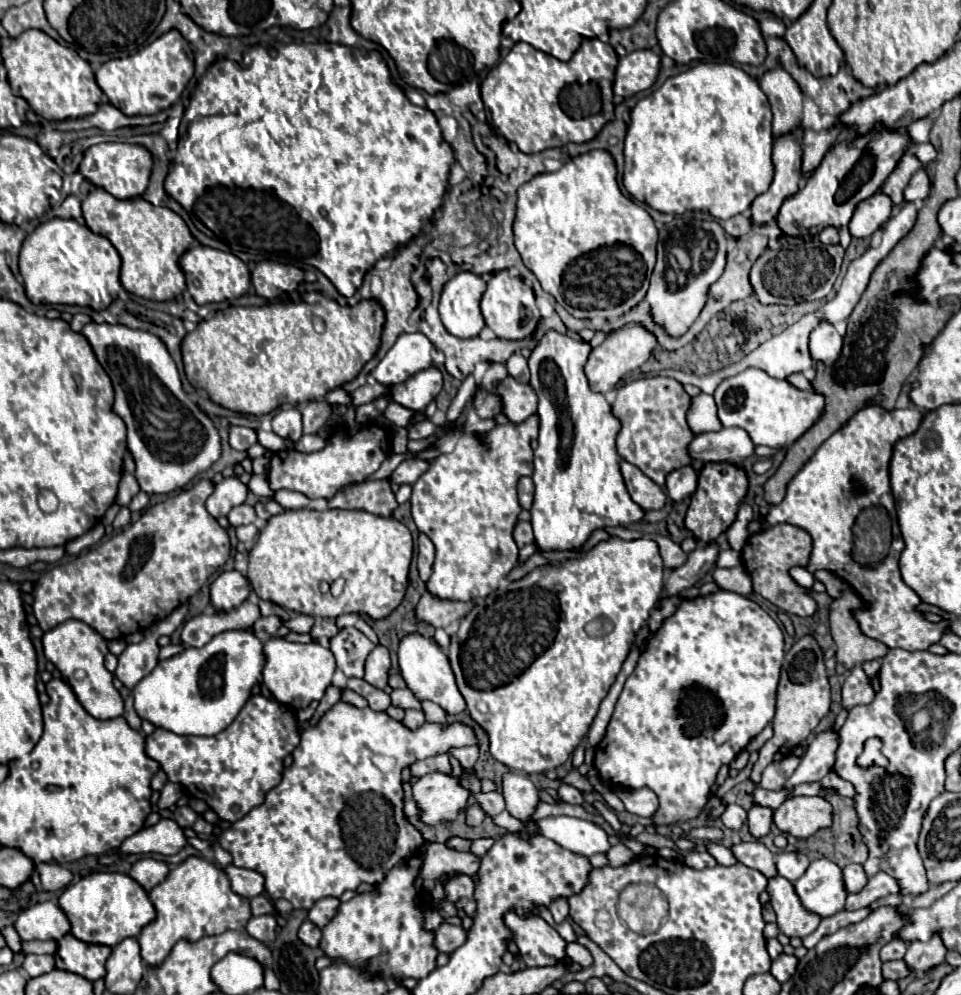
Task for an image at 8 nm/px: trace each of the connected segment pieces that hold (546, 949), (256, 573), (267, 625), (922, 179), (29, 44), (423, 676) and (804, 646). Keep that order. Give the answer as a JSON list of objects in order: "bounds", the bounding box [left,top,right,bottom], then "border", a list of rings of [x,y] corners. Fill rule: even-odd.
[{"bounds":[504,912,582,972],"border":[[[508,912],[504,916],[504,922],[512,930],[514,942],[526,966],[556,966],[562,962],[570,972],[582,969],[576,962],[568,962],[566,940],[556,932],[554,926],[546,924],[542,918],[530,916],[528,920],[522,920],[514,912]]]},{"bounds":[248,508,412,618],"border":[[[302,508],[302,510],[284,510],[282,514],[276,514],[268,520],[266,528],[258,534],[258,540],[254,544],[254,548],[248,552],[248,580],[254,588],[254,592],[262,598],[262,600],[270,600],[282,608],[288,608],[292,612],[298,612],[298,614],[308,614],[308,616],[324,616],[324,618],[338,618],[340,614],[346,614],[346,612],[356,612],[356,614],[368,614],[370,618],[386,618],[404,598],[404,592],[398,592],[396,590],[396,584],[402,584],[406,586],[408,584],[408,568],[410,568],[410,560],[412,560],[412,534],[410,530],[398,522],[396,518],[382,518],[382,516],[376,516],[376,514],[370,514],[370,512],[360,512],[360,510],[324,510],[324,512],[318,512],[318,510],[310,510],[310,508]],[[336,578],[346,578],[346,586],[344,586],[344,592],[334,598],[330,592],[328,594],[322,594],[320,592],[320,582],[334,582]]]},{"bounds":[254,616,284,636],"border":[[[266,616],[266,618],[260,618],[256,624],[254,624],[254,630],[256,632],[266,632],[268,636],[276,636],[278,628],[282,626],[284,622],[278,618],[278,616]]]},{"bounds":[904,170,930,202],"border":[[[918,170],[912,180],[908,182],[908,186],[904,188],[904,202],[914,202],[914,200],[924,200],[930,192],[930,180],[926,170]]]},{"bounds":[1,30,102,120],"border":[[[26,30],[1,47],[3,65],[8,70],[12,92],[26,98],[30,108],[46,120],[68,120],[94,114],[102,100],[94,72],[76,50],[58,44],[42,30]]]},{"bounds":[398,634,466,714],"border":[[[422,634],[404,636],[398,646],[398,662],[400,662],[400,672],[402,672],[408,688],[416,694],[418,700],[432,700],[432,702],[440,704],[448,714],[458,714],[466,708],[464,698],[456,686],[450,662],[434,640],[424,638]]]},{"bounds":[750,636,830,784],"border":[[[804,636],[786,652],[786,658],[782,664],[782,676],[778,684],[776,716],[772,720],[774,736],[762,746],[760,758],[752,768],[750,780],[758,784],[762,770],[770,762],[774,762],[778,756],[780,760],[790,756],[792,750],[810,736],[812,728],[818,726],[818,722],[828,714],[828,710],[830,710],[830,684],[828,684],[824,660],[822,660],[822,650],[810,636]]]}]

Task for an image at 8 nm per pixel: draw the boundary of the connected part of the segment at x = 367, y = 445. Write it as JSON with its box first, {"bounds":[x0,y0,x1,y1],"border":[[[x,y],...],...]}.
{"bounds":[268,424,388,500],"border":[[[368,424],[360,428],[352,438],[346,438],[344,432],[336,430],[334,436],[330,436],[330,442],[324,450],[304,454],[298,450],[280,450],[272,454],[268,482],[272,490],[294,490],[304,494],[310,500],[326,498],[330,500],[342,486],[352,482],[362,482],[370,474],[374,474],[384,458],[388,456],[388,430],[380,428],[376,424]]]}

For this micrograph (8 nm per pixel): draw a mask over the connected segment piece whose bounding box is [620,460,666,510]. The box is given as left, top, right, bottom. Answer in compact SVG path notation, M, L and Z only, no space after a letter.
M622 460L620 470L624 476L626 488L638 506L642 506L644 510L658 510L664 506L664 502L666 502L664 490L660 486L656 486L656 482L652 482L646 474L640 474L640 468Z

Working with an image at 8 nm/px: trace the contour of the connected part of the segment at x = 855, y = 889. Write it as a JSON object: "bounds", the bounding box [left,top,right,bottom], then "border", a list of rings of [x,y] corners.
{"bounds":[842,864,868,894],"border":[[[848,864],[842,870],[844,876],[844,888],[848,894],[858,894],[868,884],[868,876],[864,874],[864,868],[860,864]]]}

